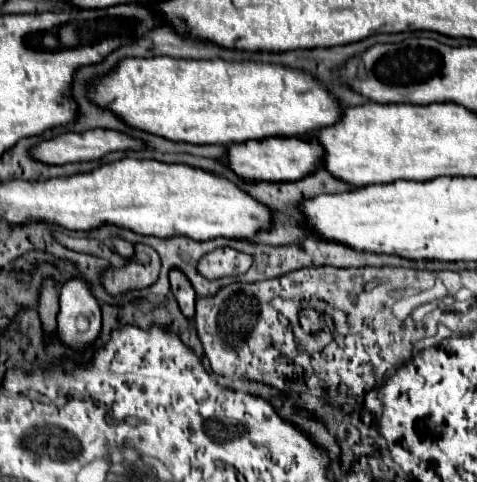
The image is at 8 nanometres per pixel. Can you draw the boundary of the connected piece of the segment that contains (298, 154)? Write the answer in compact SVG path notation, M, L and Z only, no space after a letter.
M265 138L265 140L249 140L245 144L227 146L227 166L245 182L293 182L299 180L313 170L319 168L323 150L317 140L305 142L299 138Z

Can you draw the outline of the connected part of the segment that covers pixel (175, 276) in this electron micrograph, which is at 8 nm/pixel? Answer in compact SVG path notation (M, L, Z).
M171 270L169 278L171 278L171 292L173 292L183 316L191 320L195 316L195 300L197 300L195 290L191 288L189 280L185 276L181 276L179 270Z

